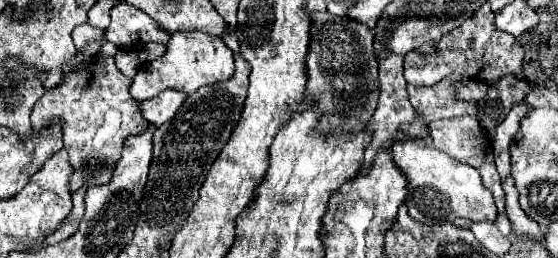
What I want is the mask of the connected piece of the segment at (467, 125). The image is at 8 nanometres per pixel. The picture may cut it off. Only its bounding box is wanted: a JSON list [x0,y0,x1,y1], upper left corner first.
[428,117,510,237]

